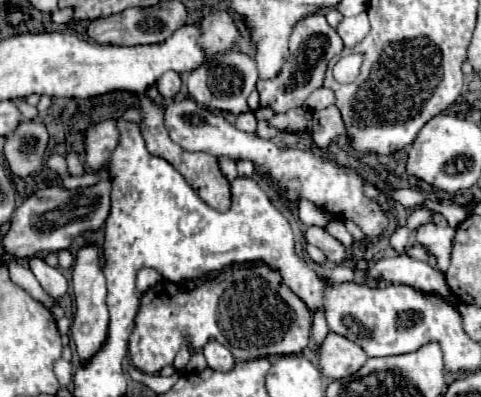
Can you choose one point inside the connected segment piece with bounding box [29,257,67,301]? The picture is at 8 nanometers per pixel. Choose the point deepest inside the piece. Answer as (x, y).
(55, 285)

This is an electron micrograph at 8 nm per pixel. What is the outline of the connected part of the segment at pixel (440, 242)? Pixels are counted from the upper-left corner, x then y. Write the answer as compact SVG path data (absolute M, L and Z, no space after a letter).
M423 223L415 231L417 243L421 243L427 249L427 253L437 259L437 269L441 273L445 273L447 267L449 267L453 237L455 237L455 229L441 227L441 225L435 225L435 223Z

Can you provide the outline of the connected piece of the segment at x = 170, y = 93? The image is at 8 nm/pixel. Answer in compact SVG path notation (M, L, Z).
M165 73L157 81L157 89L167 101L173 101L181 91L181 75L179 73Z

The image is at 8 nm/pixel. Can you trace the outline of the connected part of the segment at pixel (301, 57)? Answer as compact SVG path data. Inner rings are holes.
M313 13L313 15L303 17L295 25L295 29L289 37L291 55L285 61L279 77L275 77L275 81L261 81L261 79L257 81L257 91L261 95L259 105L269 107L275 113L285 113L293 107L301 107L303 101L307 99L307 95L323 85L325 67L337 53L341 53L341 49L343 49L343 41L337 35L337 31L327 23L323 13Z

